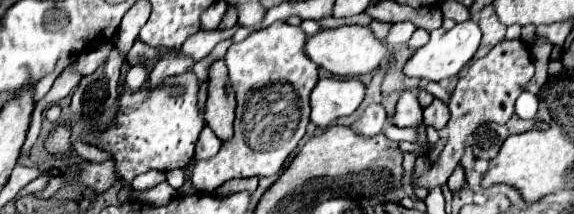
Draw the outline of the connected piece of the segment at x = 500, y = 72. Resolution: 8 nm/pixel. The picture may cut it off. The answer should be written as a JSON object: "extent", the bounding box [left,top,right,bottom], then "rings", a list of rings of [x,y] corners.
{"extent":[414,25,536,191],"rings":[[[526,25],[526,27],[522,27],[522,39],[500,41],[486,57],[474,61],[466,69],[466,73],[460,77],[456,91],[448,103],[450,113],[452,113],[452,117],[446,125],[448,143],[442,149],[440,157],[430,165],[430,169],[414,181],[416,187],[426,187],[428,191],[432,191],[434,187],[442,187],[448,181],[448,177],[452,175],[452,171],[456,169],[456,165],[460,163],[460,157],[464,153],[464,139],[470,133],[474,133],[474,129],[484,121],[496,121],[502,125],[512,117],[518,95],[524,91],[524,85],[534,75],[532,55],[528,51],[528,47],[524,45],[524,43],[532,43],[534,37],[536,37],[536,25]]]}

